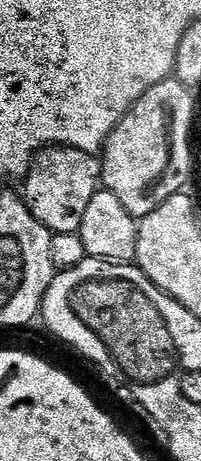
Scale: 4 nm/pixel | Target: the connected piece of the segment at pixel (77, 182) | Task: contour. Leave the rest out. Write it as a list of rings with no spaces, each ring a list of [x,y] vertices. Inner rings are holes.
[[[55,145],[36,150],[27,166],[28,175],[24,178],[22,197],[34,220],[41,222],[52,234],[76,234],[78,226],[74,219],[78,211],[101,185],[101,163],[78,148]]]

